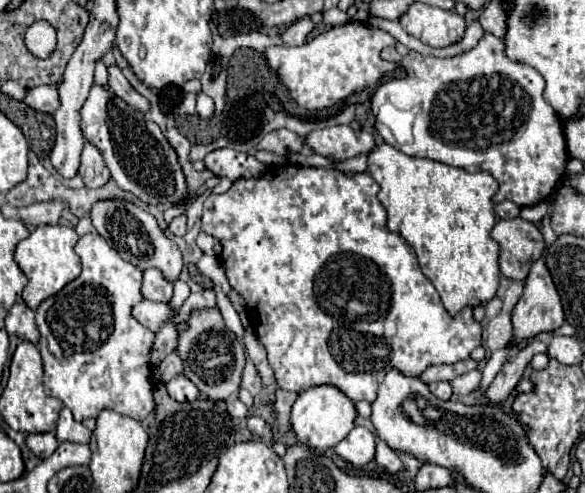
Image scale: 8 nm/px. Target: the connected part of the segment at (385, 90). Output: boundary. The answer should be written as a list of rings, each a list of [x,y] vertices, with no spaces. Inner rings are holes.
[[[485,32],[475,48],[451,58],[423,56],[419,52],[399,56],[393,46],[385,48],[381,52],[381,58],[399,62],[407,74],[403,78],[394,78],[380,84],[370,99],[371,112],[376,118],[375,128],[387,144],[399,148],[409,156],[431,158],[449,166],[463,168],[467,172],[491,172],[499,182],[499,192],[493,196],[493,202],[511,200],[523,208],[551,196],[555,184],[565,172],[569,158],[563,124],[557,112],[543,100],[543,76],[525,62],[509,60],[505,54],[503,38]]]

